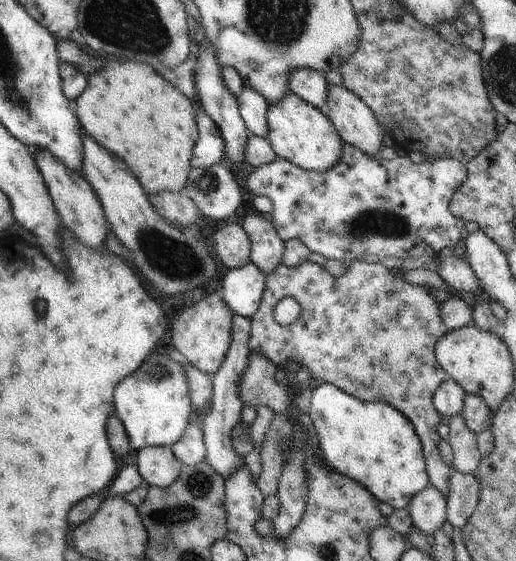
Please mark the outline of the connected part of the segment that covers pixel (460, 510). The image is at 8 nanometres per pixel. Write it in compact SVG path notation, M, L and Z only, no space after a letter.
M453 471L446 496L446 520L454 529L462 529L476 509L479 496L478 479L474 474Z

